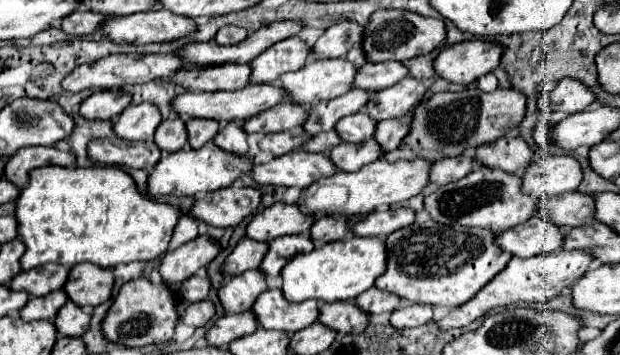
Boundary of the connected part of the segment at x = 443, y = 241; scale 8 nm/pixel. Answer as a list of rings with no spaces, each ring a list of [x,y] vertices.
[[[433,220],[395,230],[385,238],[387,270],[375,280],[375,288],[415,304],[461,306],[493,280],[511,258],[511,254],[495,246],[493,238],[495,236],[483,228],[443,226]]]

